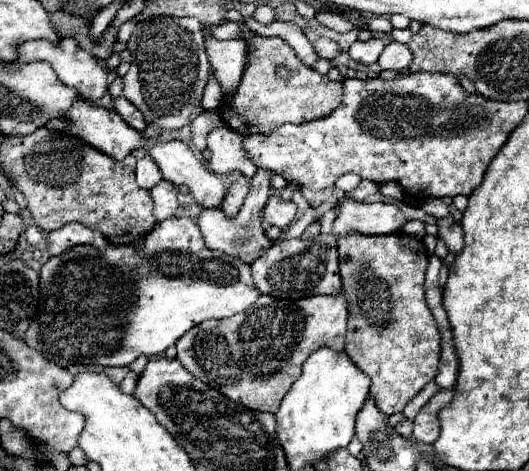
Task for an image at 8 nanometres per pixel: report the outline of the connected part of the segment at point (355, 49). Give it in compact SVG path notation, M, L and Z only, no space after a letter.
M371 38L367 42L353 42L351 48L349 48L349 56L361 64L373 64L377 62L379 54L383 52L385 44L381 38Z

